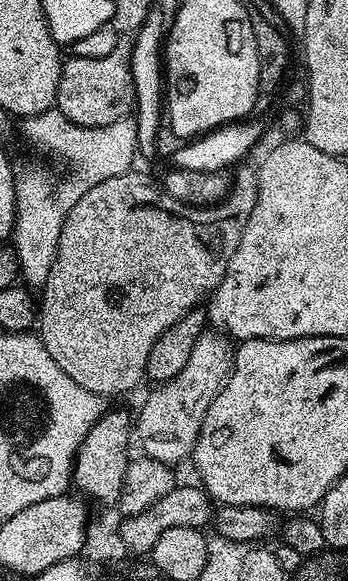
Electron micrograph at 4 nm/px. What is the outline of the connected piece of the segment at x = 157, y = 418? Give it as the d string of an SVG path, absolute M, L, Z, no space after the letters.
M205 331L197 339L189 353L188 364L181 369L172 381L158 384L144 401L139 415L135 417L135 433L141 443L142 451L148 458L162 463L177 465L194 452L201 425L209 405L227 381L234 367L234 348L215 331Z

